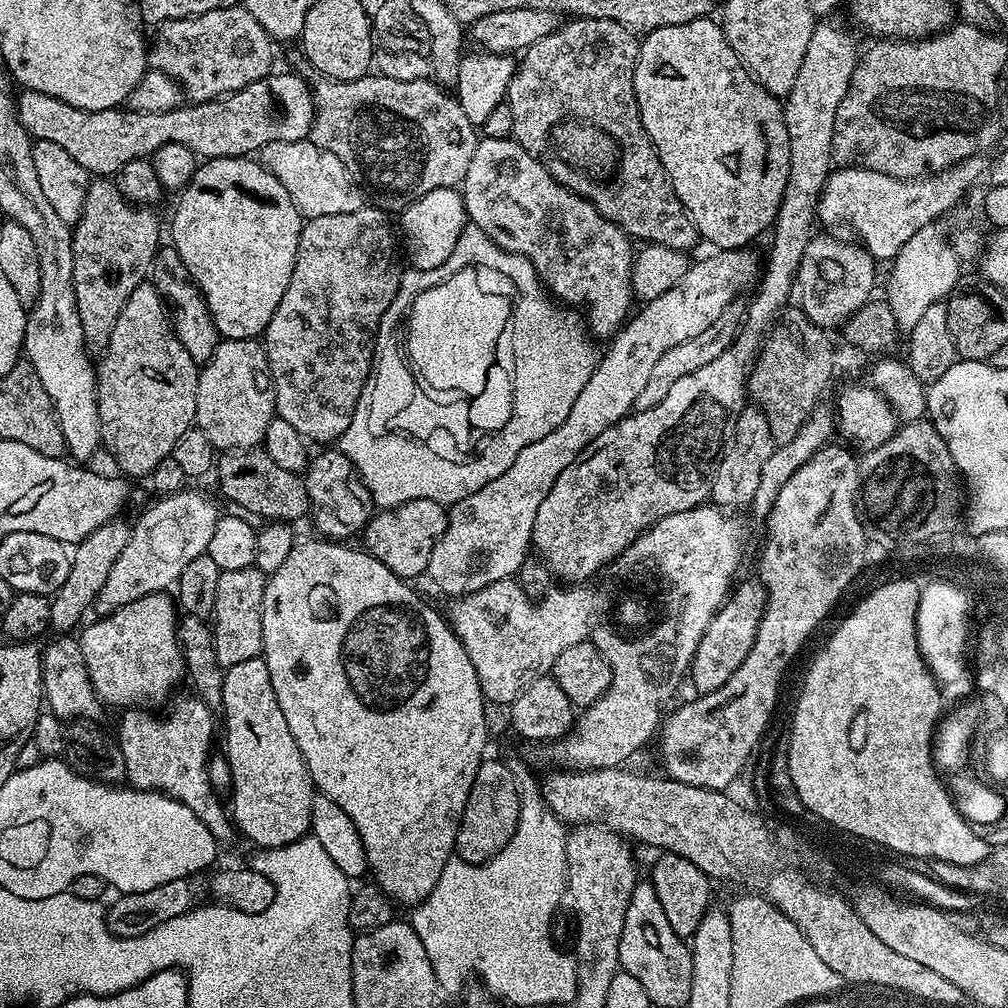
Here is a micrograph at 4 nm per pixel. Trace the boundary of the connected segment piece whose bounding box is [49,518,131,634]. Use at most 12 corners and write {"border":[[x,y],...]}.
{"border":[[109,520],[71,553],[49,627],[69,633],[93,607],[131,525]]}

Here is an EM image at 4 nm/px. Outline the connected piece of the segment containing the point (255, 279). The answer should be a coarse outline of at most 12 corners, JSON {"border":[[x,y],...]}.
{"border":[[259,159],[204,160],[171,247],[225,340],[266,330],[302,217]]}

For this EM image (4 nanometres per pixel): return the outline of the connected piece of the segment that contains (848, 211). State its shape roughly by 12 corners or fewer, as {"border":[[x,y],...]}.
{"border":[[971,156],[899,180],[837,167],[818,220],[891,262],[985,171]]}

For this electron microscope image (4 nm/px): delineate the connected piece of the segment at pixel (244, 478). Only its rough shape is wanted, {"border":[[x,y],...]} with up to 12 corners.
{"border":[[263,447],[225,451],[221,494],[249,517],[309,515],[303,475]]}

